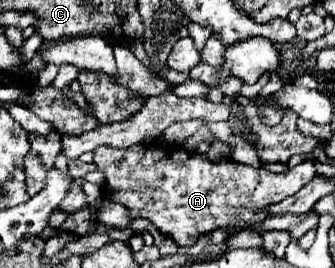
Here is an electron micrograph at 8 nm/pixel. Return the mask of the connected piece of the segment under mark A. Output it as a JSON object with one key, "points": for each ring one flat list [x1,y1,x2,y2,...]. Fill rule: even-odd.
{"points":[[131,145,127,149,97,147,95,165,105,173,105,195,131,209,131,219,149,219,163,235,173,237,181,247,195,245,197,239,217,227,247,225,263,221,267,207,295,195,317,173,315,163,303,161,285,173,255,169,237,161,209,163,205,155,177,153,181,147],[177,155,183,155,177,161],[177,217,181,221,177,221]]}

